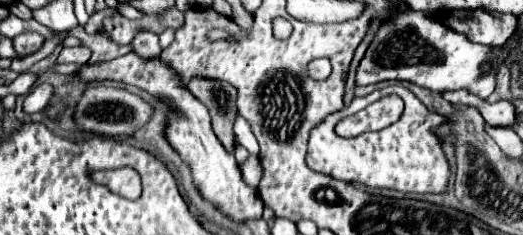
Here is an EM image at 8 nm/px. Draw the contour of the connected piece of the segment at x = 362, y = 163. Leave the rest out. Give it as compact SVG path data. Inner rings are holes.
M392 85L382 91L374 91L366 97L354 97L354 101L322 119L312 131L310 131L310 143L308 143L308 155L306 163L312 171L330 175L334 179L346 181L346 183L362 183L366 187L386 187L394 191L404 193L442 193L448 183L448 161L442 151L440 139L432 133L434 127L442 125L442 117L436 113L430 113L414 93L404 89L402 85ZM396 93L404 99L404 113L400 115L400 125L390 125L376 133L362 133L356 139L342 139L334 133L334 125L346 117L352 115L370 103L378 101L384 95Z

